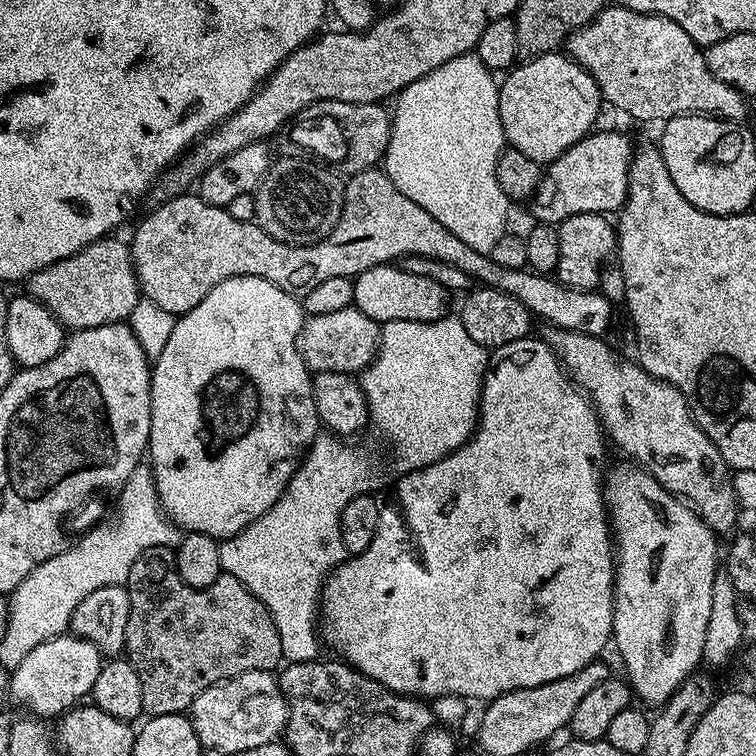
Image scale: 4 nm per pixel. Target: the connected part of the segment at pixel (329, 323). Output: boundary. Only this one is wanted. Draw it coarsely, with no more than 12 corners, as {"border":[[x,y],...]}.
{"border":[[363,307],[308,316],[309,372],[360,374],[380,349]]}

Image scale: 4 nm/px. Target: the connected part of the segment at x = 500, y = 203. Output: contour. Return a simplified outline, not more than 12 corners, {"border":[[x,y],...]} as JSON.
{"border":[[450,58],[395,97],[382,171],[466,246],[510,228],[497,77]]}

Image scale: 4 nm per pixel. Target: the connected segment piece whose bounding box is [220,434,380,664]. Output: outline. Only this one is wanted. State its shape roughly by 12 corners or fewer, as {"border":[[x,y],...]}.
{"border":[[317,435],[278,502],[220,544],[285,661],[321,655],[324,581],[346,559],[370,453]]}

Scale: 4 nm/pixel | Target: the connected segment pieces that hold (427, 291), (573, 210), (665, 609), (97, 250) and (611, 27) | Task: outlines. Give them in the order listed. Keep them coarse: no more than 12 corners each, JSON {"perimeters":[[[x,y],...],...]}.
{"perimeters":[[[392,264],[354,283],[376,318],[449,315],[447,288]],[[593,131],[547,165],[532,220],[616,214],[634,144]],[[632,462],[603,481],[635,699],[701,667],[718,536]],[[96,240],[26,281],[65,329],[127,321],[132,250]],[[605,7],[566,52],[636,120],[744,122],[665,16]]]}

